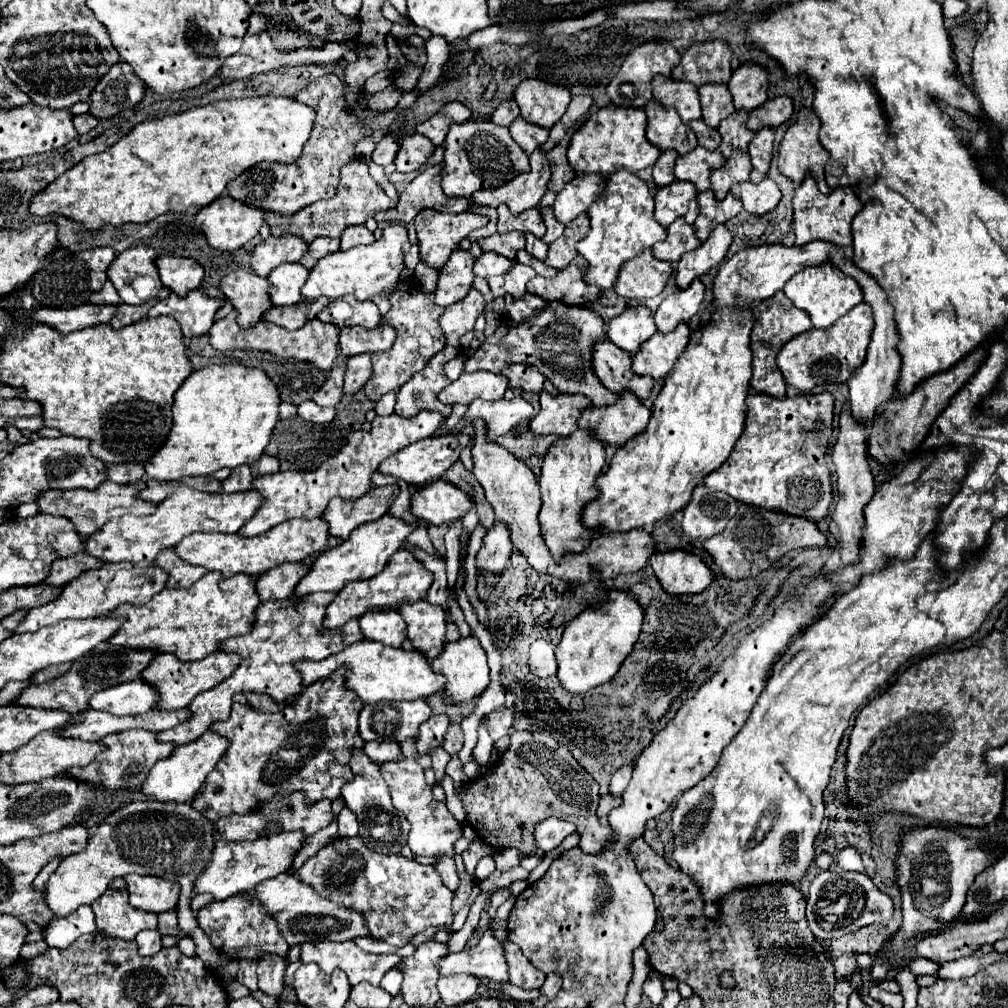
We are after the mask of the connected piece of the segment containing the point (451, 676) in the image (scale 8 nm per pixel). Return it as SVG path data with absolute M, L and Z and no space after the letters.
M476 636L460 638L456 642L446 642L442 652L432 660L432 668L434 668L434 672L440 672L448 678L446 688L444 688L444 696L452 704L468 702L468 700L480 696L490 684L490 668L486 662L486 650L480 646Z

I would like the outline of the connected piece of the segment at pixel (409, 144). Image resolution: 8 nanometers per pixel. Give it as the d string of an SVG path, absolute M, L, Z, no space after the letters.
M406 134L398 140L398 152L396 152L396 172L414 172L418 170L426 158L432 154L434 144L426 140L426 136L418 134Z

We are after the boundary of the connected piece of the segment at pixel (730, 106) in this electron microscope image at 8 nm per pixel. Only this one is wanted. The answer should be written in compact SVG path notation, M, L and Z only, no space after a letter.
M708 84L698 88L700 102L702 102L702 120L716 128L720 120L728 118L736 108L726 84Z

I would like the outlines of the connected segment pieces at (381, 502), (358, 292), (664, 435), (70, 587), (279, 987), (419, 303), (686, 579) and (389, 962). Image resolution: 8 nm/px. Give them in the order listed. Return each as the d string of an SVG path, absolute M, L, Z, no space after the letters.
M374 486L366 496L358 500L330 500L326 512L322 514L330 526L330 534L346 540L354 528L360 524L378 520L390 510L392 498L398 492L398 486Z
M392 224L384 228L382 236L372 244L354 246L346 252L330 252L330 256L318 260L318 264L310 270L310 276L302 286L302 298L314 300L318 296L328 296L330 300L336 300L344 294L354 294L358 300L368 300L382 290L392 290L400 280L400 272L404 270L404 254L408 248L408 230L404 226Z
M718 310L710 324L702 328L702 336L690 342L684 354L678 358L674 370L664 378L664 386L654 402L652 418L642 436L634 436L626 448L618 448L610 466L598 476L598 498L586 504L582 510L582 524L600 532L628 532L632 528L652 528L658 520L668 520L674 512L682 510L692 490L716 470L732 452L734 442L742 434L746 416L746 396L752 376L752 352L750 352L750 310Z
M118 562L118 564L104 564L98 570L88 570L82 576L68 582L58 598L52 602L32 608L28 616L18 624L16 634L22 632L36 632L42 626L54 624L64 618L94 618L104 616L112 612L116 606L130 602L130 604L146 604L154 594L162 592L166 588L166 572L158 568L158 564L144 562L142 566L136 566L132 562Z
M260 956L258 958L258 988L270 996L280 996L284 990L286 960L282 956Z
M394 290L390 294L390 312L384 316L384 322L392 324L396 330L396 340L390 350L386 352L374 352L372 354L372 368L374 378L370 378L364 386L366 396L370 400L378 400L382 394L400 388L404 382L412 378L414 372L422 370L426 362L444 348L444 336L442 328L438 324L438 318L442 316L444 308L434 304L434 294L426 294L420 290Z
M668 550L650 558L654 576L670 594L702 592L714 578L708 564L686 550Z
M320 940L318 944L300 944L300 962L302 964L318 964L324 972L332 972L334 968L340 968L346 972L350 984L360 984L360 982L370 982L370 984L380 984L382 976L400 962L402 958L398 954L368 954L360 950L352 940L346 942L330 942L330 940Z

